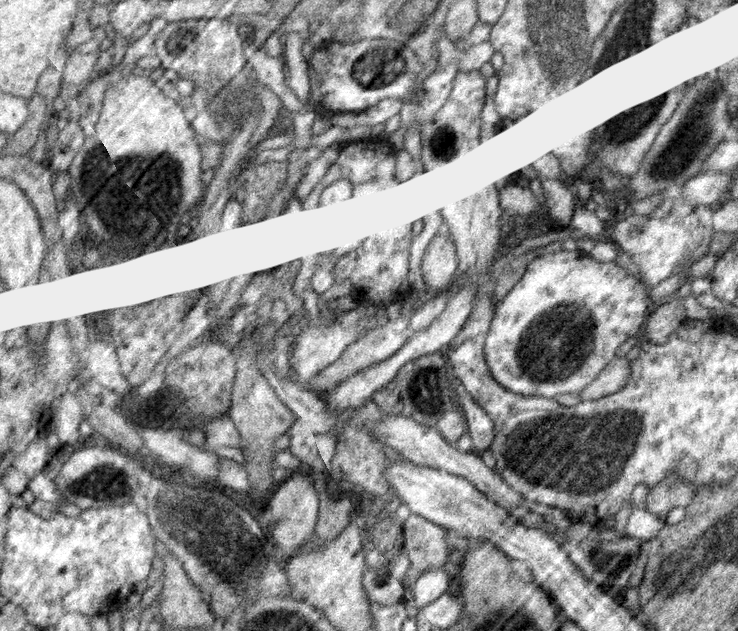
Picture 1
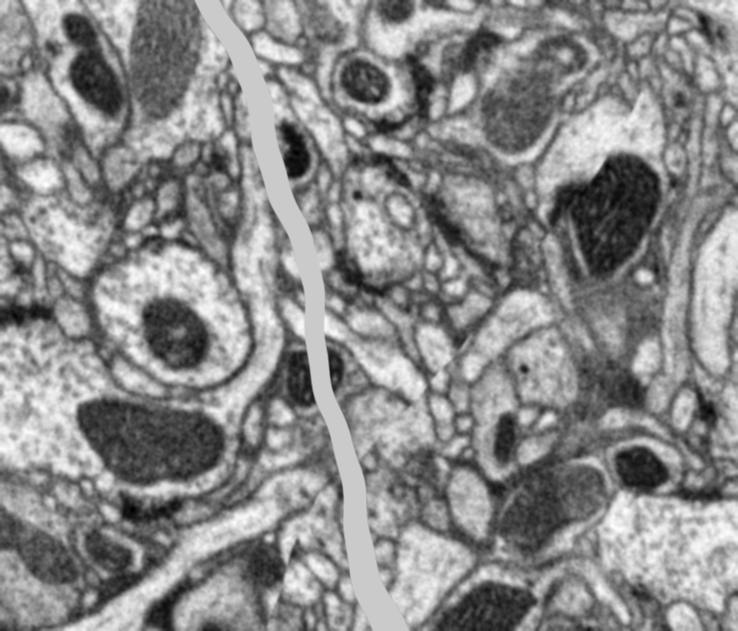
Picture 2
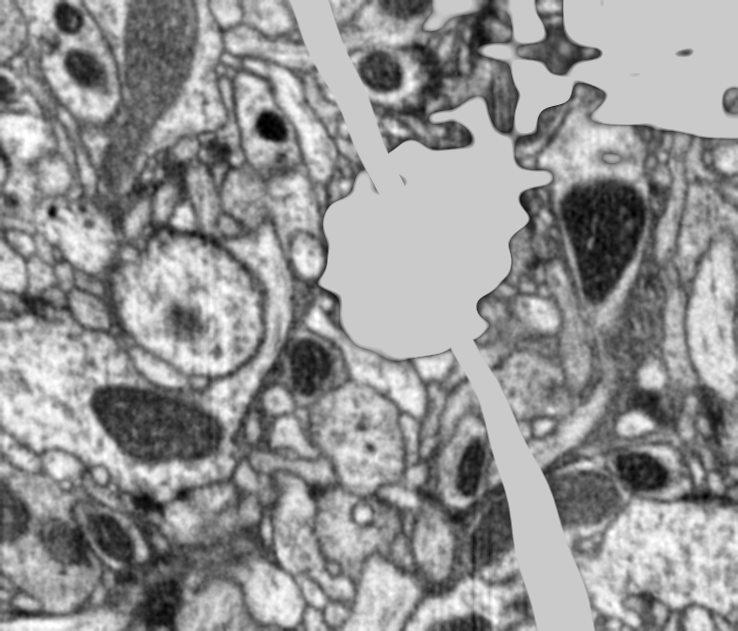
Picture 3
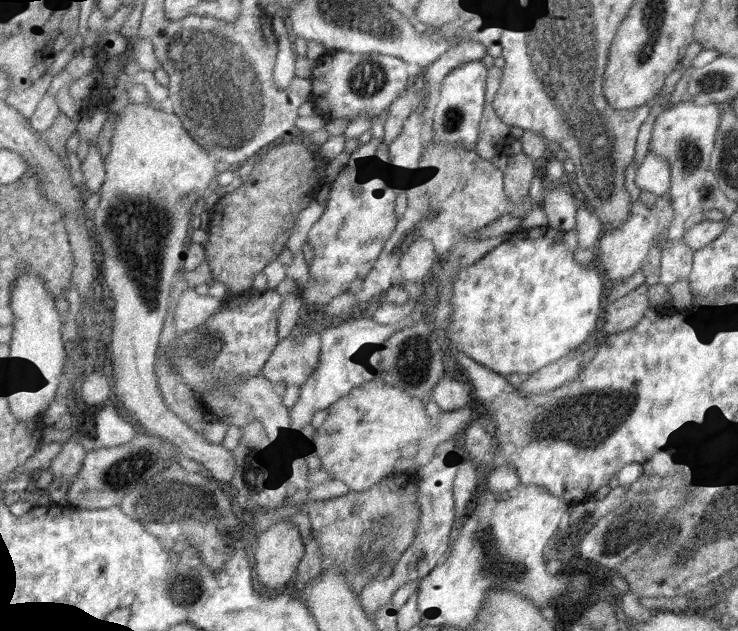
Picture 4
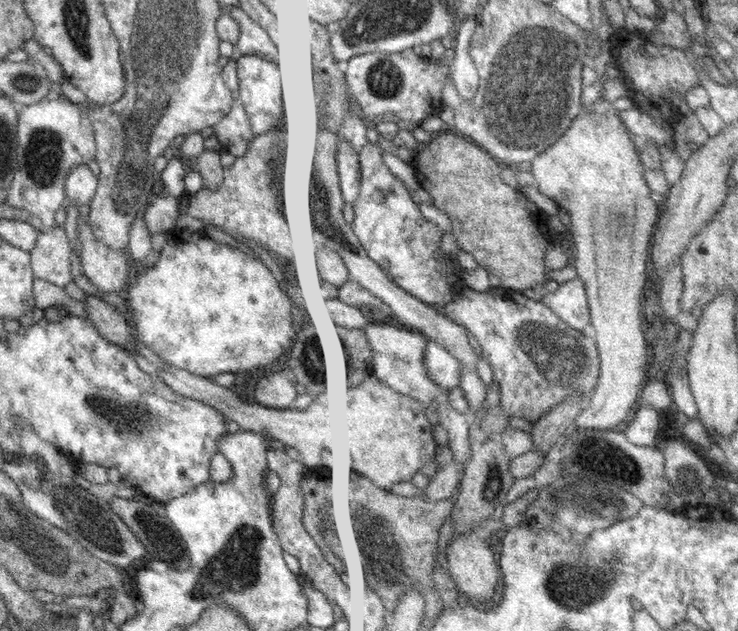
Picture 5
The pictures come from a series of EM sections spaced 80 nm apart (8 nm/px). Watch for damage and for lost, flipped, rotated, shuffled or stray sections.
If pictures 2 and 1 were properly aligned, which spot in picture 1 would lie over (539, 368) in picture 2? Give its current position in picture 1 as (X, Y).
(210, 385)

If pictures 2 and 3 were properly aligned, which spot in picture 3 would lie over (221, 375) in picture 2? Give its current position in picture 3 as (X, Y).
(227, 364)

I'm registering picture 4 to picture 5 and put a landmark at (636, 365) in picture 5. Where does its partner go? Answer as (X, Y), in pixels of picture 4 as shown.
(113, 365)

